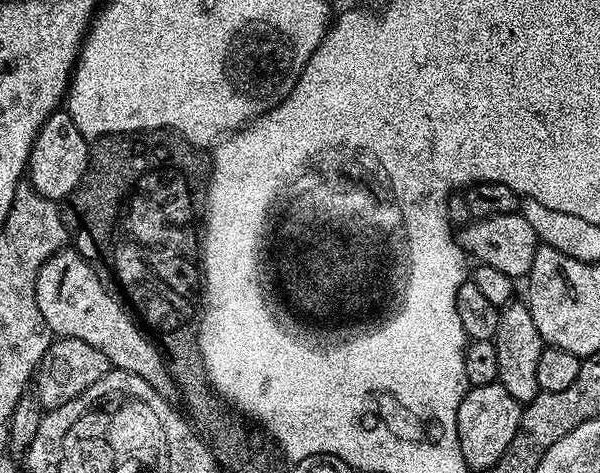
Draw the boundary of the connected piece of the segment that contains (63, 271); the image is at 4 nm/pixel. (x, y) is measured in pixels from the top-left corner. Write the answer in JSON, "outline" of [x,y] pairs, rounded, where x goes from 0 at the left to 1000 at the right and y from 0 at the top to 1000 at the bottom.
{"outline":[[[107,526],[75,552],[58,596],[58,617],[62,653],[68,653],[68,670],[75,670],[75,687],[82,687],[87,710],[142,721],[142,729],[168,738],[190,782],[212,784],[235,797],[235,805],[248,805],[262,831],[282,846],[293,841],[292,808],[270,746],[218,677],[215,662],[208,662],[208,653],[188,636],[175,603],[168,603],[162,577],[155,577],[155,569],[132,541],[130,531]]]}

